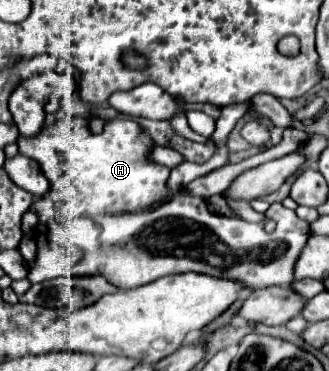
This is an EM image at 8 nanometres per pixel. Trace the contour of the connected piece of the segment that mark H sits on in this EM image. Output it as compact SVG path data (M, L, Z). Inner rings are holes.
M70 116L43 127L36 136L18 137L16 142L19 152L36 161L50 182L50 191L30 208L42 219L38 228L48 228L36 238L38 258L28 272L28 280L32 284L46 282L58 276L100 274L118 288L138 288L162 276L182 272L200 272L218 278L242 280L252 290L264 286L290 286L294 282L294 264L312 234L310 224L300 220L294 210L288 210L282 204L272 204L264 212L264 216L276 222L276 230L268 234L262 224L252 224L240 218L226 218L210 212L204 198L188 194L178 196L178 190L168 188L170 170L166 166L146 160L146 154L150 152L154 142L146 134L146 130L134 120L110 120L104 126L102 134L92 134L86 118ZM160 200L164 202L158 208L150 208L154 202ZM72 246L80 246L86 252L84 260L78 266L72 266L68 262L66 252Z

